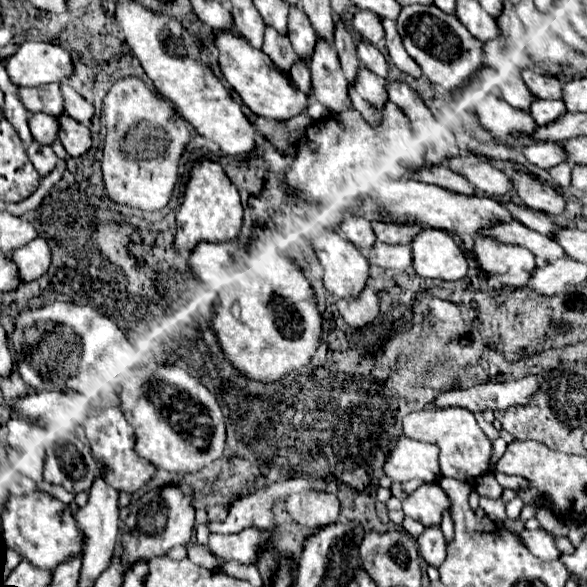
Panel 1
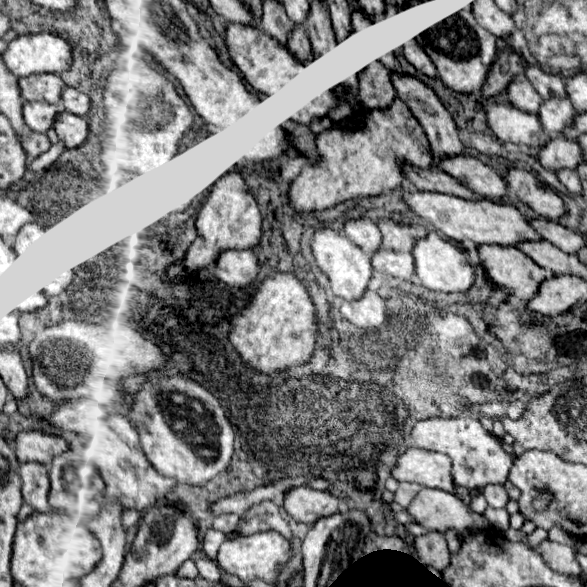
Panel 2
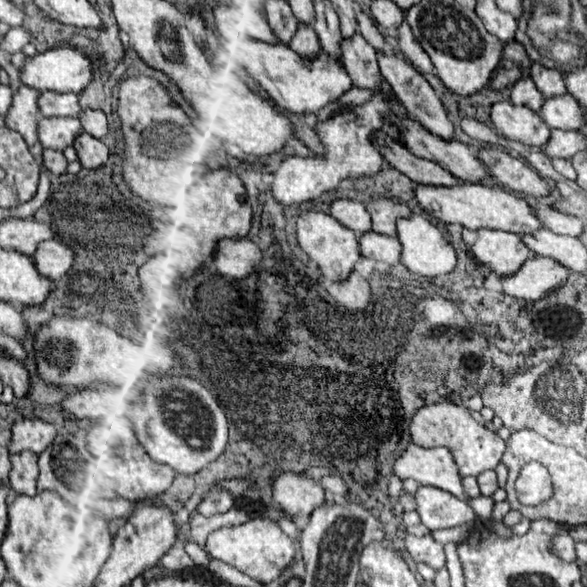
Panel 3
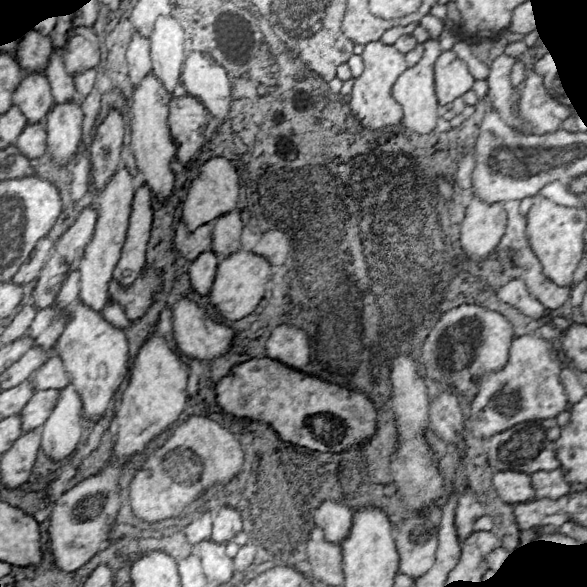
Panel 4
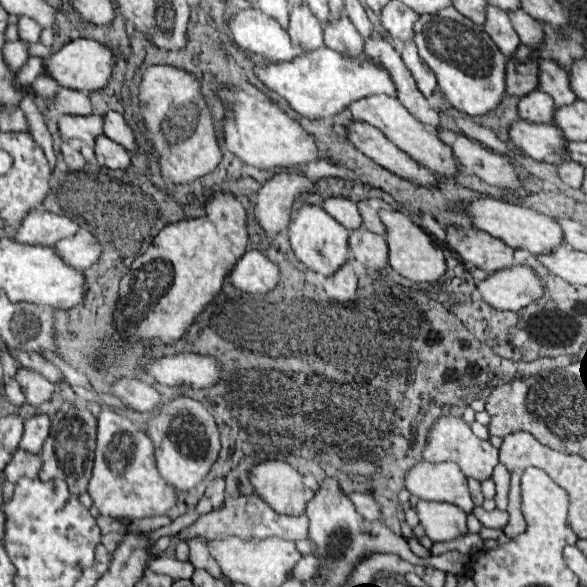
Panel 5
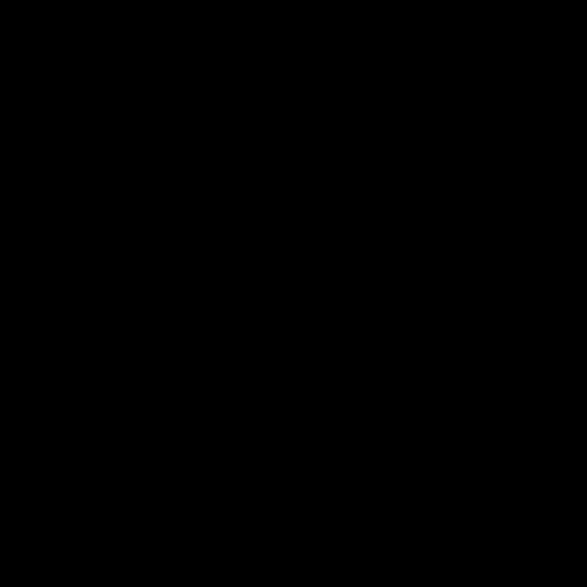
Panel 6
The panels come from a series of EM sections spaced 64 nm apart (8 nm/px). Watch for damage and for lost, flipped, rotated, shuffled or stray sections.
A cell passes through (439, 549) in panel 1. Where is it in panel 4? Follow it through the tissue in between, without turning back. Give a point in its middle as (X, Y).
(501, 90)

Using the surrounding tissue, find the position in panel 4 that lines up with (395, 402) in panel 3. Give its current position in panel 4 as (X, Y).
(366, 159)

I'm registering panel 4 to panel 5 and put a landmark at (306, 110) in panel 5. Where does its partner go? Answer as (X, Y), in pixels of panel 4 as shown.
(118, 347)

